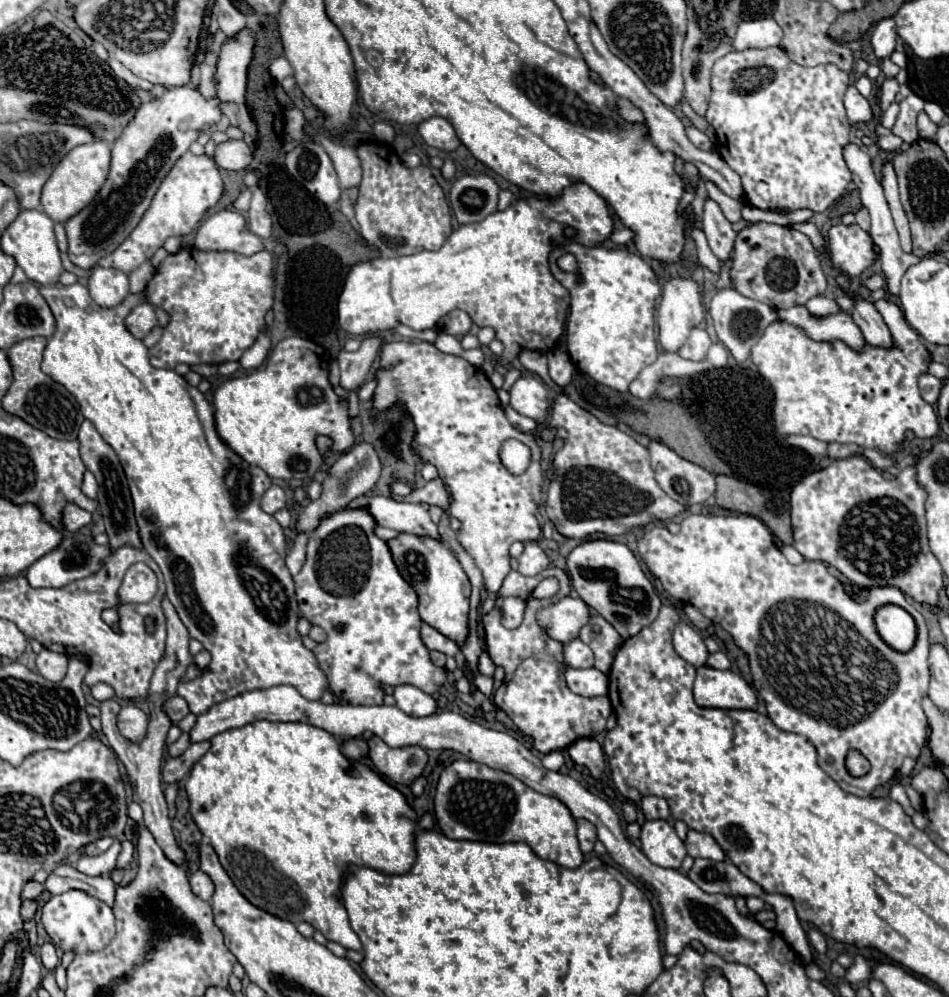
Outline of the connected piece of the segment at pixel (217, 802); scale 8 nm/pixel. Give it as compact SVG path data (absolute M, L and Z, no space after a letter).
M257 720L253 724L247 724L243 728L233 728L233 730L225 730L217 736L211 738L211 750L193 766L187 782L185 782L185 790L189 794L191 800L191 816L195 820L195 824L199 826L201 834L207 836L209 844L215 848L221 866L225 868L225 872L229 874L229 878L233 880L235 888L257 908L283 918L287 922L299 924L299 922L309 922L315 930L319 930L327 940L333 940L337 944L341 944L347 950L357 950L361 952L361 940L359 936L353 932L353 928L349 926L349 918L347 918L347 910L341 902L341 876L345 874L345 870L349 868L349 864L355 866L365 866L365 868L373 868L379 870L383 874L407 874L407 870L411 870L413 862L415 862L415 828L417 828L417 814L415 810L407 804L405 796L391 786L387 780L383 780L373 768L369 768L363 762L349 762L341 750L337 740L321 730L315 728L311 724L301 724L301 722L269 722L269 720Z

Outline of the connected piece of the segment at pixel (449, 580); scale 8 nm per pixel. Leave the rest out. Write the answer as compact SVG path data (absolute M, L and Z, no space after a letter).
M403 532L397 538L387 540L387 544L389 544L391 556L393 556L393 562L399 574L411 584L411 588L419 596L421 620L437 628L447 638L455 640L459 646L463 646L465 636L467 636L467 612L469 612L471 584L459 560L455 558L455 554L441 540L427 538L427 536L415 536L415 534L403 534Z

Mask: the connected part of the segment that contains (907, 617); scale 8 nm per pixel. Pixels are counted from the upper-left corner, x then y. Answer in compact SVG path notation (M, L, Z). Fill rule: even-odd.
M881 606L875 614L875 626L879 636L897 652L913 648L917 638L917 626L911 614L901 606Z

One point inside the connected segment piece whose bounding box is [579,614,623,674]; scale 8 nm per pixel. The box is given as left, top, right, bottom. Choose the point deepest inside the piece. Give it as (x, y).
(599, 635)

